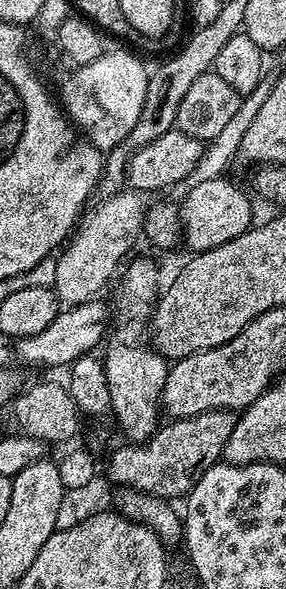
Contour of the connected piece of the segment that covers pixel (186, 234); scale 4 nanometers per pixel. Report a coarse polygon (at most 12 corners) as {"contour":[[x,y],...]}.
{"contour":[[227,179],[179,204],[183,240],[201,253],[254,223],[248,194]]}

